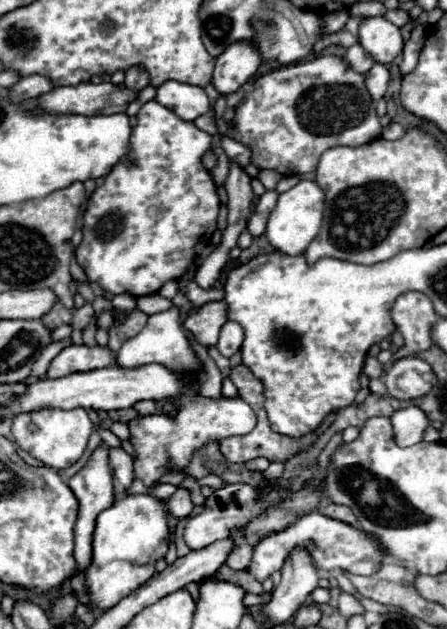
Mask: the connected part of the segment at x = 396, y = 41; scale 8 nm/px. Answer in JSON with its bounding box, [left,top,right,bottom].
[360,16,402,66]

